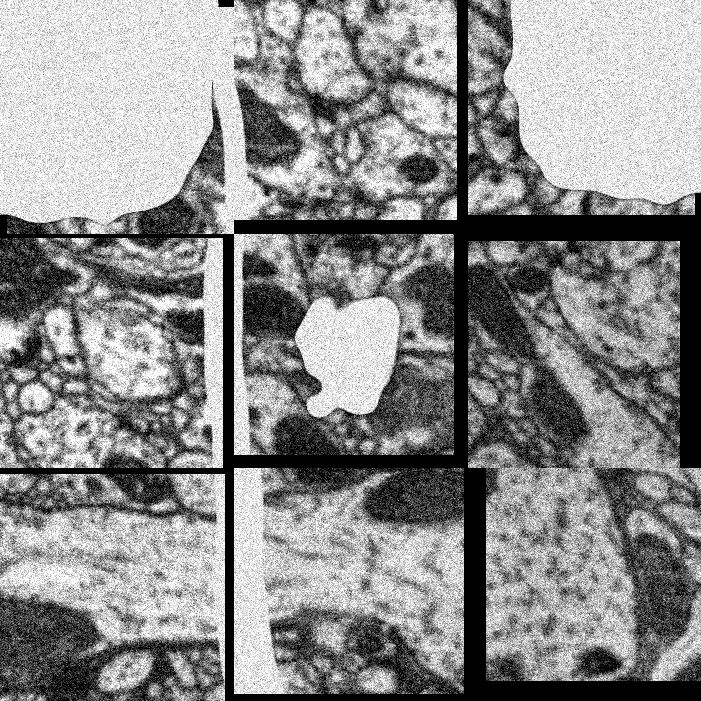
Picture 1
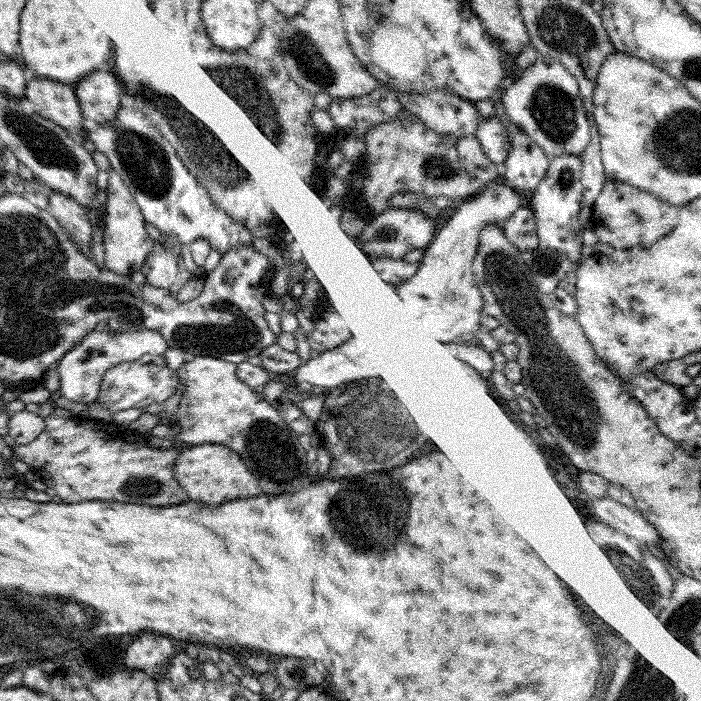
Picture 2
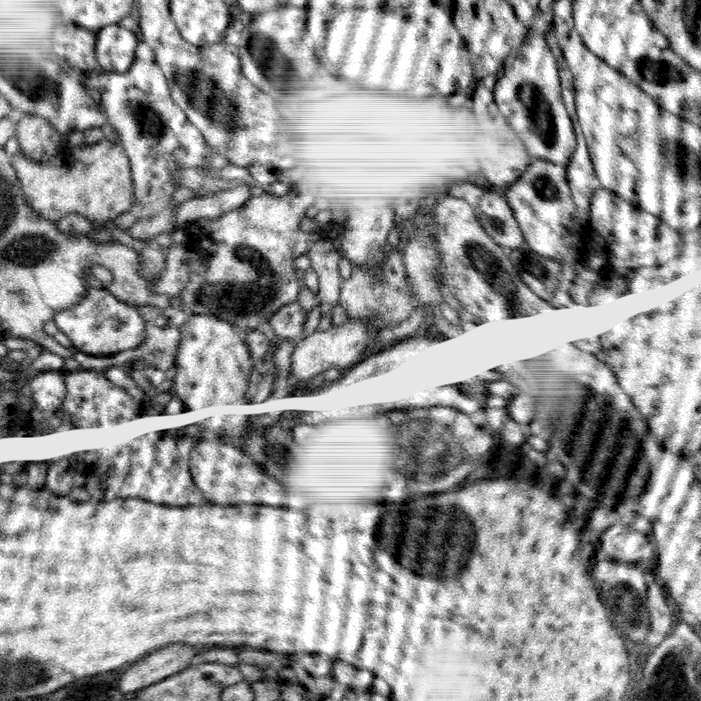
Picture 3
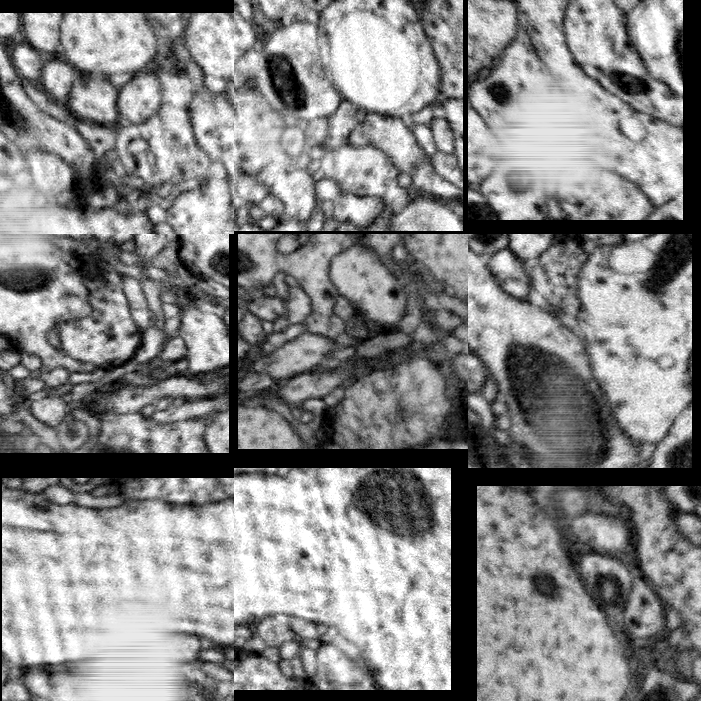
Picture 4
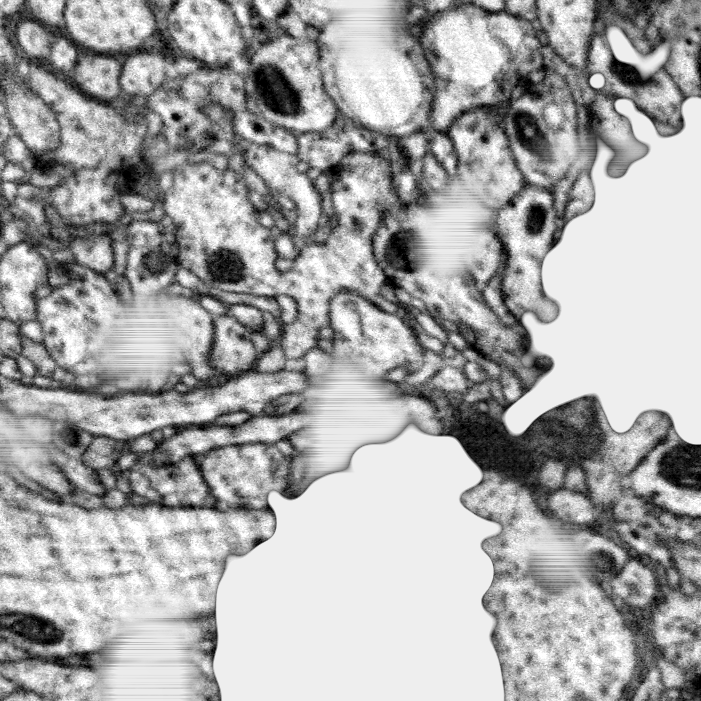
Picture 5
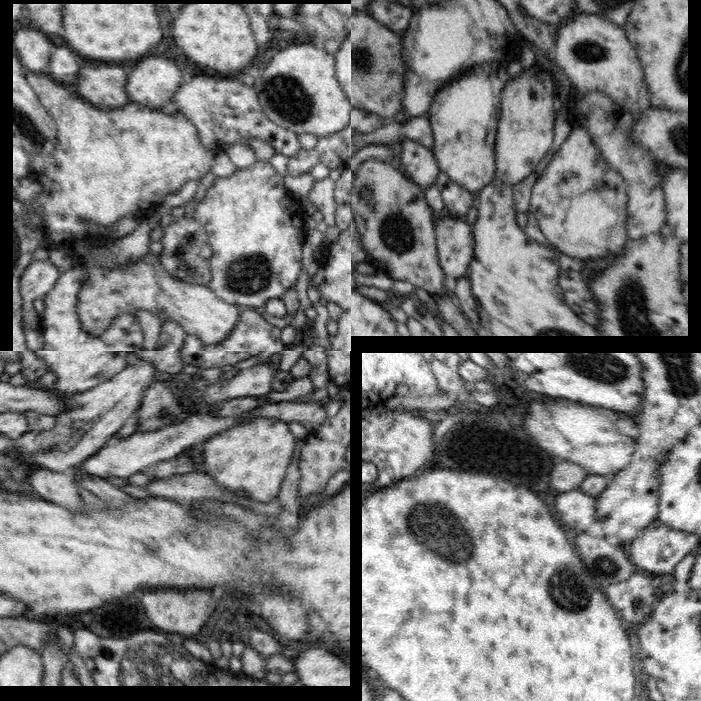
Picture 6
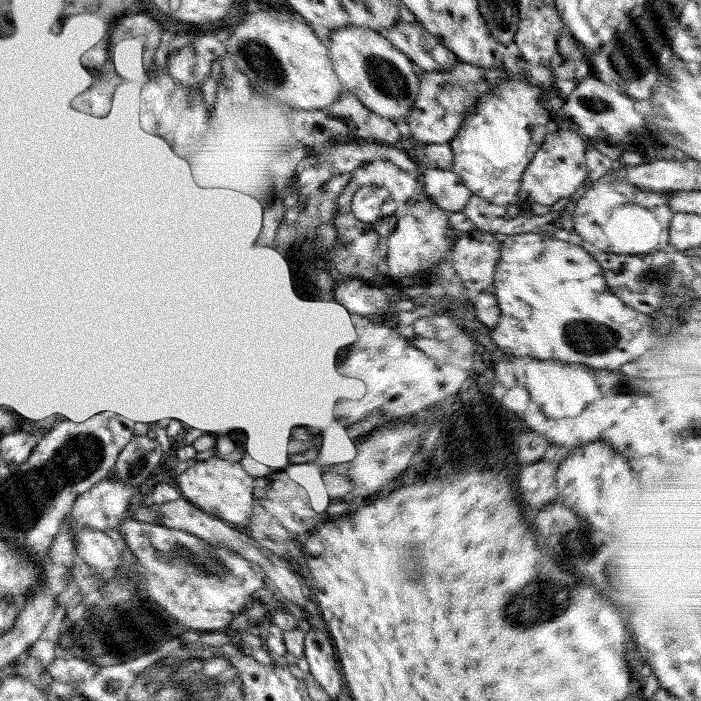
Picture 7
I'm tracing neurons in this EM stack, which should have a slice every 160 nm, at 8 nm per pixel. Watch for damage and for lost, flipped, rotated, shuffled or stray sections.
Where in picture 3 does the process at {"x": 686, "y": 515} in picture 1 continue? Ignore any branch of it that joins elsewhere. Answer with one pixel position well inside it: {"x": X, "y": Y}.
{"x": 623, "y": 544}

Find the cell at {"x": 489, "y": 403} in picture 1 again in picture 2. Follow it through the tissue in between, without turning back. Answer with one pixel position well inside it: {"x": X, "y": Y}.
{"x": 481, "y": 361}

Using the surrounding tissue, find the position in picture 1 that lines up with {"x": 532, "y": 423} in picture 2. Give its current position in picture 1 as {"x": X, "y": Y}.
{"x": 532, "y": 453}

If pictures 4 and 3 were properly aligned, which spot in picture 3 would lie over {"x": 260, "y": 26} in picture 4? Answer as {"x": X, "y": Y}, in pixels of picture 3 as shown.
{"x": 237, "y": 10}

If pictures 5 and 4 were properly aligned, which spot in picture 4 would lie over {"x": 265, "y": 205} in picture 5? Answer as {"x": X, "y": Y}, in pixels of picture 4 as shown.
{"x": 260, "y": 208}

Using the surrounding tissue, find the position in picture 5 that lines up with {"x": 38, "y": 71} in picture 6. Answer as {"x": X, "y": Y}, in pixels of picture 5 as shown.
{"x": 41, "y": 56}

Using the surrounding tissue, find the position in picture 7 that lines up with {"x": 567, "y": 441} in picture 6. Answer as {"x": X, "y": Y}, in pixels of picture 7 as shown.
{"x": 550, "y": 410}

